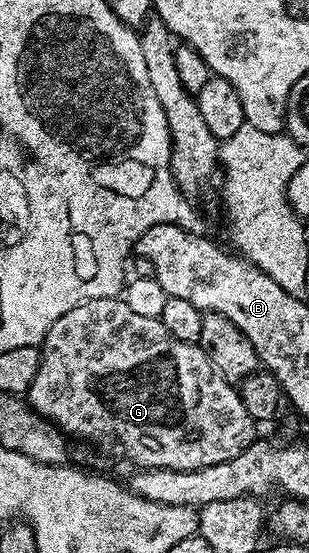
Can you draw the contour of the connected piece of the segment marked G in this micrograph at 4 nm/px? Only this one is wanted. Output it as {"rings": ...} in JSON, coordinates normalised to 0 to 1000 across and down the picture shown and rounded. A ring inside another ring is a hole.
{"rings":[[[359,535],[356,539],[282,542],[239,553],[239,561],[214,561],[214,568],[201,568],[201,575],[188,575],[188,582],[175,582],[175,590],[162,590],[162,597],[142,608],[139,622],[126,624],[126,633],[123,676],[110,676],[110,691],[84,711],[97,736],[126,752],[181,769],[210,788],[236,797],[275,796],[278,801],[301,803],[317,816],[340,817],[343,823],[366,825],[375,832],[417,832],[421,837],[440,839],[427,843],[443,848],[534,846],[537,850],[612,854],[667,843],[693,843],[706,835],[731,835],[744,828],[783,821],[783,814],[796,814],[832,794],[832,769],[799,747],[773,707],[699,671],[699,664],[686,660],[680,647],[667,647],[667,640],[647,631],[644,622],[576,618],[576,611],[563,611],[563,604],[550,604],[550,597],[537,597],[537,590],[524,590],[518,579],[469,575],[460,568],[421,561],[421,553],[408,553],[398,539]]]}

